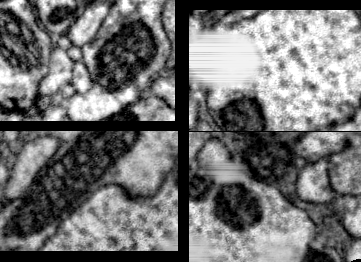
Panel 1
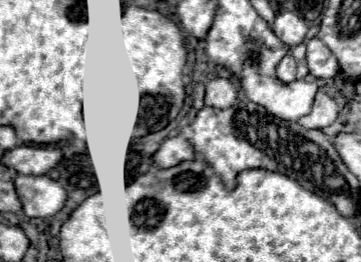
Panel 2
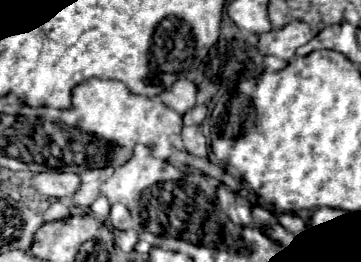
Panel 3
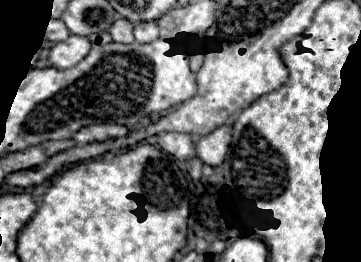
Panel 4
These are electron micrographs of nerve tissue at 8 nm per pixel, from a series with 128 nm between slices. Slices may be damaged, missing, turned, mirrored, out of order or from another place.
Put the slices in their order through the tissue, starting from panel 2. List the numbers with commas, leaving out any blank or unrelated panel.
2, 1, 3, 4

